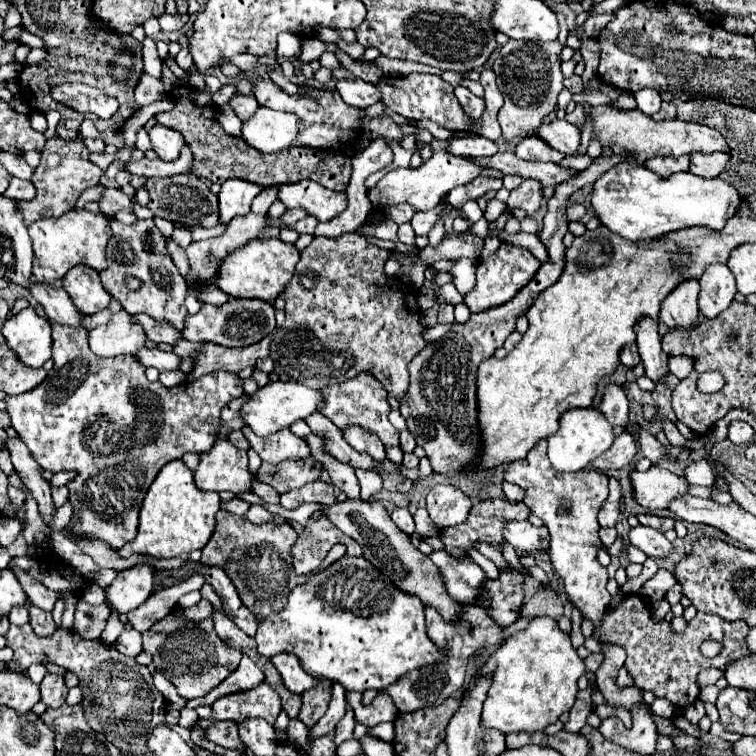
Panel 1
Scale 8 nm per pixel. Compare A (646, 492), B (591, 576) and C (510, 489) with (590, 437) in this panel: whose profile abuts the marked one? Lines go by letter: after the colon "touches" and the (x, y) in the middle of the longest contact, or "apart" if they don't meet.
A: apart
B: touches (555, 467)
C: apart

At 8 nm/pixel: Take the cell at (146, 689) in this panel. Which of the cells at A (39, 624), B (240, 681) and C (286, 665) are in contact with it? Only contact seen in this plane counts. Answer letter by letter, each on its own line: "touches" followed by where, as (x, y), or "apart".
A: touches (38, 634)
B: apart
C: apart

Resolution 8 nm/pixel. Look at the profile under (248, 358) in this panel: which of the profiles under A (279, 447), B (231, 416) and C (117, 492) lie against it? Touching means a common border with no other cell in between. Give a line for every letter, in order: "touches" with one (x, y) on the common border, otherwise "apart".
A: apart
B: apart
C: touches (213, 373)

